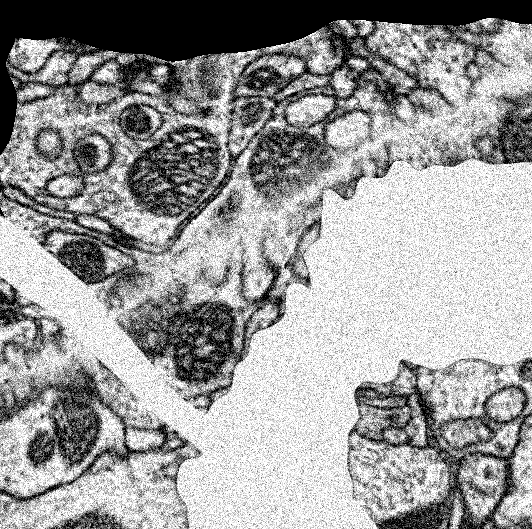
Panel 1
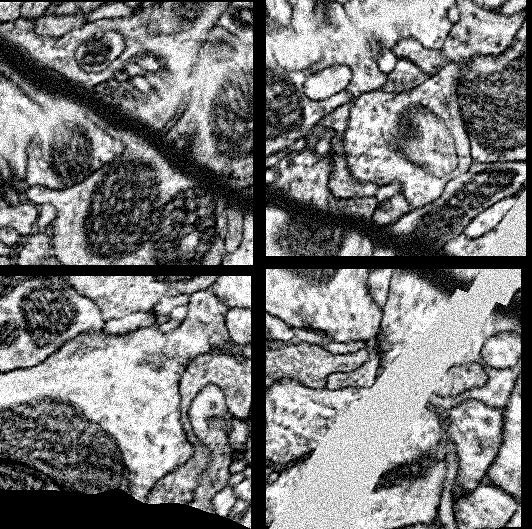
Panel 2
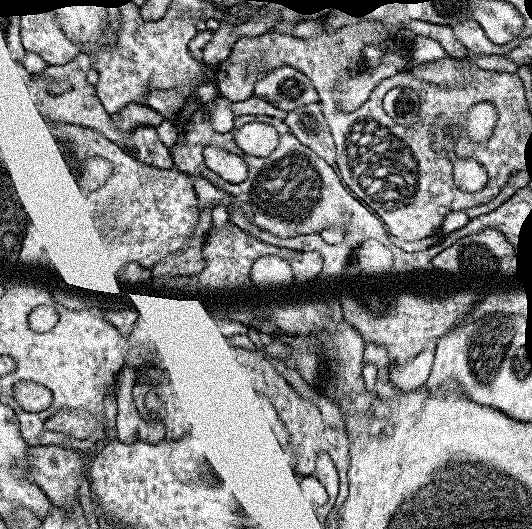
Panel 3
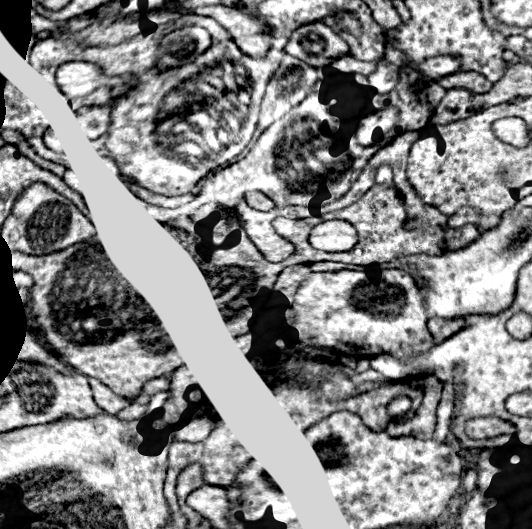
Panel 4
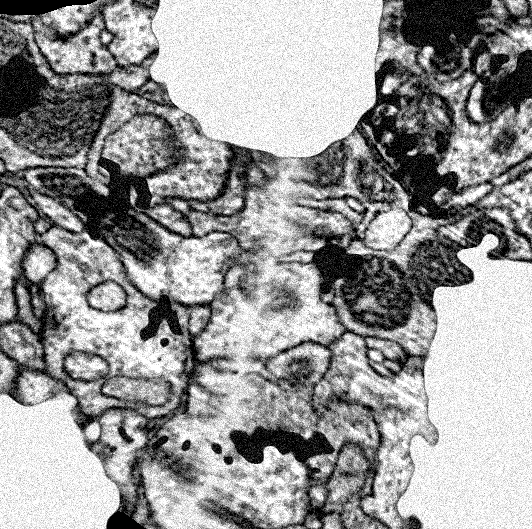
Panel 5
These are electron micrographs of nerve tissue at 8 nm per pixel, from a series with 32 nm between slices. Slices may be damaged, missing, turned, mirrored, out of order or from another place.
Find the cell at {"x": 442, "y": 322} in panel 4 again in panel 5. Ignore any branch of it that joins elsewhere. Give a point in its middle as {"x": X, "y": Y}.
{"x": 199, "y": 315}

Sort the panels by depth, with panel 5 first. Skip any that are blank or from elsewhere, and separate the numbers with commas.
5, 2, 1, 3, 4

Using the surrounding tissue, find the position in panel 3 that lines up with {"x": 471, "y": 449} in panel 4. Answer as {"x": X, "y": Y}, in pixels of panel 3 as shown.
{"x": 83, "y": 450}

